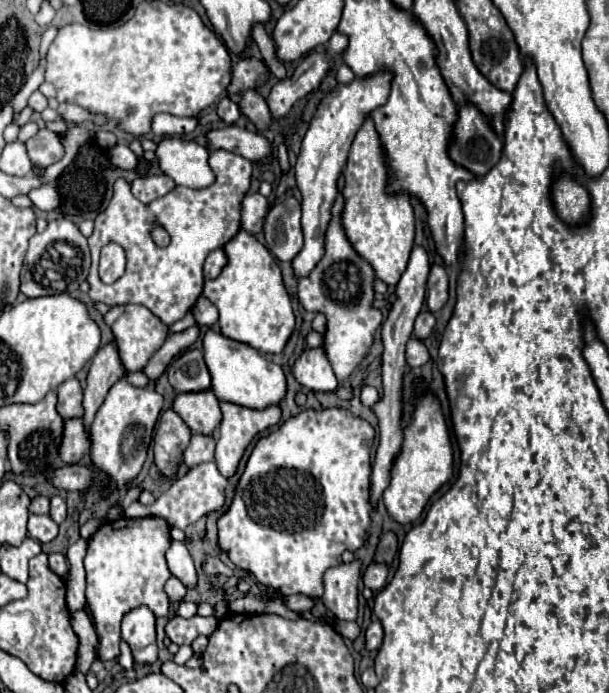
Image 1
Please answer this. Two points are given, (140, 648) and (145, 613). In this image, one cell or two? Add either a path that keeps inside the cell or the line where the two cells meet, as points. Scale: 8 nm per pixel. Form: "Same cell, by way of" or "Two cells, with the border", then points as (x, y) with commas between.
Same cell, by way of (142, 631)

